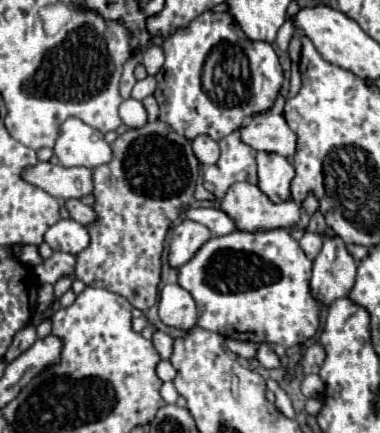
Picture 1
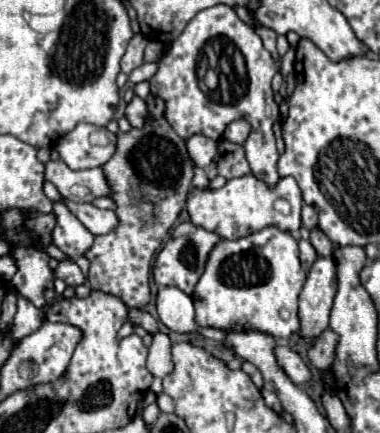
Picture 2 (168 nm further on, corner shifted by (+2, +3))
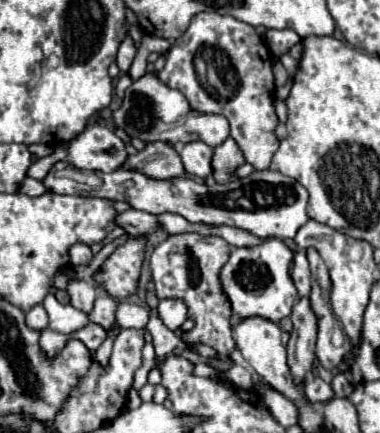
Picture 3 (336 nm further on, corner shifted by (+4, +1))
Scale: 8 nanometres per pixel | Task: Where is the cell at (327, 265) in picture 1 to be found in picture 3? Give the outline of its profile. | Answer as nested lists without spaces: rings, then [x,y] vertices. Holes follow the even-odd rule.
[[[300,298],[292,308],[292,332],[286,344],[288,348],[288,366],[294,376],[294,384],[302,384],[312,370],[314,364],[314,348],[316,348],[316,332],[318,332],[318,318],[310,310],[310,300]]]

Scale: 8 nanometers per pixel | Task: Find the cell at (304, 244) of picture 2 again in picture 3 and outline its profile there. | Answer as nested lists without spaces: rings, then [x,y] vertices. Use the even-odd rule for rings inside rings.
[[[296,252],[294,266],[292,266],[290,276],[294,280],[294,286],[298,290],[298,296],[300,298],[308,296],[310,294],[310,268],[308,268],[308,260],[306,260],[306,254],[304,252]]]

